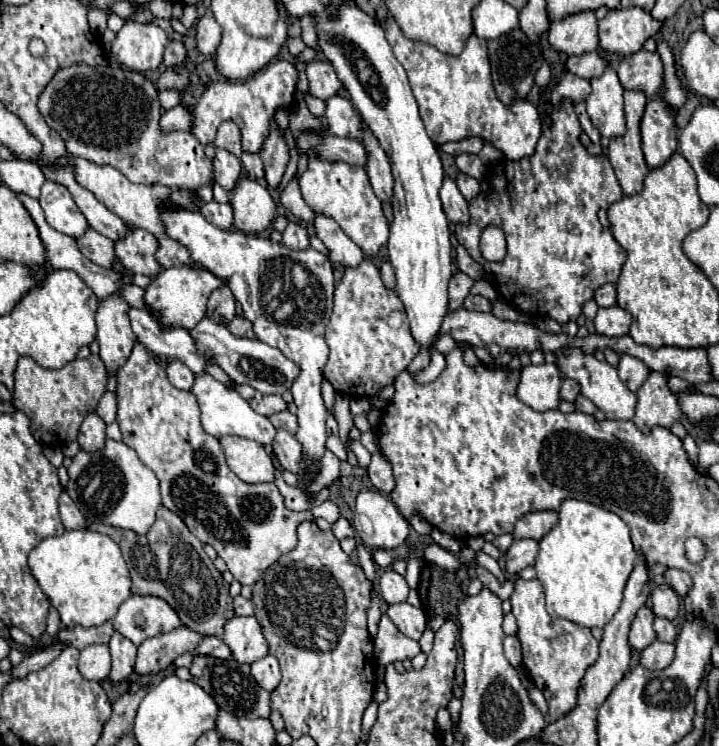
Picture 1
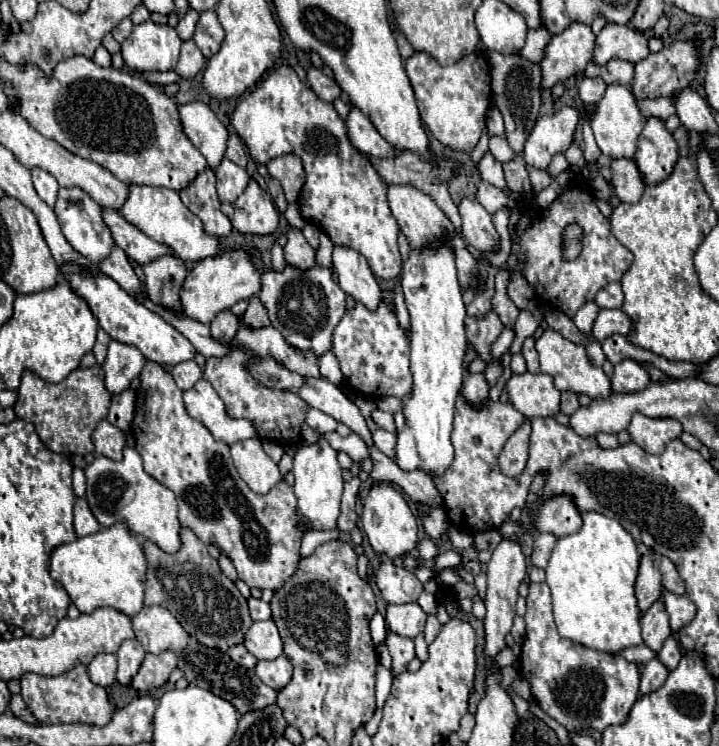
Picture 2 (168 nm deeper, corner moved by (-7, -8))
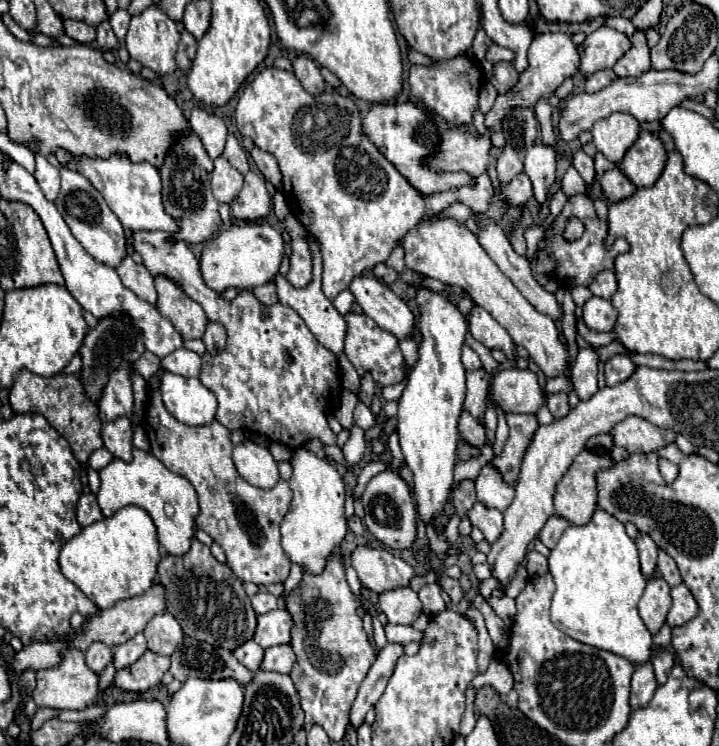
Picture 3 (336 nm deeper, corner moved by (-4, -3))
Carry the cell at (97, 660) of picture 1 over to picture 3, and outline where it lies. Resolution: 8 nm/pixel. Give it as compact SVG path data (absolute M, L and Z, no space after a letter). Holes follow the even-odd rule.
M92 643L88 649L86 649L86 665L94 671L94 673L102 673L104 667L112 661L112 649L104 643Z

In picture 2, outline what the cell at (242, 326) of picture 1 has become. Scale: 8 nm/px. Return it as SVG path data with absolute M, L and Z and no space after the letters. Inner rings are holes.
M253 296L249 300L249 306L247 306L247 312L243 314L243 322L247 322L247 326L269 326L269 316L267 316L267 308L263 306L263 302Z

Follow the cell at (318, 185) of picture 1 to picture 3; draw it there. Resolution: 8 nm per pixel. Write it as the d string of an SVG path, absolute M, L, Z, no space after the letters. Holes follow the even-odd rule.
M266 67L262 69L250 85L246 85L244 93L236 105L236 125L248 133L256 147L272 153L284 175L286 201L292 215L304 225L304 229L320 241L322 259L324 259L324 275L322 289L328 299L334 299L340 291L348 289L348 283L366 269L374 269L378 263L384 263L392 249L400 243L400 239L424 217L432 213L440 213L448 209L452 203L464 203L476 213L484 213L494 197L494 187L488 175L480 175L472 179L472 185L460 185L460 189L446 189L444 193L432 193L424 197L416 187L404 179L396 167L386 161L378 149L368 141L362 133L362 117L352 97L342 97L334 93L310 95L292 71Z

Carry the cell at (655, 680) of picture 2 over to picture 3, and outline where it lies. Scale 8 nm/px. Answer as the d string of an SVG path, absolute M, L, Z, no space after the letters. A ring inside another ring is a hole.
M646 661L644 665L638 665L634 675L632 675L632 693L630 693L630 707L638 709L648 705L648 701L652 699L654 691L656 691L658 683L654 677L654 667L650 661Z

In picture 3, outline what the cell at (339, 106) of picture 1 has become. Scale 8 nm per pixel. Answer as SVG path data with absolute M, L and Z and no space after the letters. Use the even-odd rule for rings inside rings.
M394 103L394 105L372 105L366 117L362 119L364 135L376 145L376 149L404 175L420 193L436 193L458 185L468 185L468 173L432 173L420 165L420 161L430 153L430 149L438 143L438 133L432 117L418 109L412 103Z

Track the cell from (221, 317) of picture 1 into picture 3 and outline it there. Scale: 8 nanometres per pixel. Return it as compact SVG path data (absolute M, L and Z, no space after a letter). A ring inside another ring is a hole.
M210 321L210 323L206 325L206 333L204 333L202 341L206 343L206 351L208 351L208 353L218 353L218 351L222 351L224 345L226 345L226 329L224 329L224 325Z

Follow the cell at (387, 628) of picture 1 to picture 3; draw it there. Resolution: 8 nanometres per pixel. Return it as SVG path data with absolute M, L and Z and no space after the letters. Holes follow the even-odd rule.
M388 643L384 649L378 651L378 659L370 667L366 679L362 681L358 697L352 705L352 711L350 711L352 729L358 729L364 723L368 709L382 697L382 693L384 693L384 689L386 689L386 685L394 673L396 661L402 655L404 655L404 647L396 645L396 643Z

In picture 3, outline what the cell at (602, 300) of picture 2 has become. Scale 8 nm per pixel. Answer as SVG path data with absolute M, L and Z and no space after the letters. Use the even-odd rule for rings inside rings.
M602 271L588 287L596 297L602 297L602 299L610 299L616 289L618 289L618 283L616 283L616 275L614 271Z

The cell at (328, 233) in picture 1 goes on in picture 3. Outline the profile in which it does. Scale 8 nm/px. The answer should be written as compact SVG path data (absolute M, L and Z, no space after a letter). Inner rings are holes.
M362 275L354 277L348 289L354 293L364 313L376 321L376 325L394 333L398 339L412 335L414 331L412 311L398 295L394 295L376 277L362 277Z

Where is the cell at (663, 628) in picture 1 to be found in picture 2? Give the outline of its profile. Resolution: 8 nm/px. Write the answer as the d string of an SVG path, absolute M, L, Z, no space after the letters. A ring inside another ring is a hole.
M669 636L667 640L665 640L665 644L663 644L663 648L657 652L657 658L665 664L665 668L671 672L671 670L675 670L675 666L679 664L679 660L681 660L681 648L679 648L679 644L677 644L677 640L673 638L673 636Z

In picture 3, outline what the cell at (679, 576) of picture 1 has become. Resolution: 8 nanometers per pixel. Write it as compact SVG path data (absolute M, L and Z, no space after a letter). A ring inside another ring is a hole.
M664 551L658 553L658 569L660 569L660 575L662 579L670 585L670 587L676 587L682 583L680 579L680 573L678 573L678 567L674 563L674 559L670 555L666 555Z

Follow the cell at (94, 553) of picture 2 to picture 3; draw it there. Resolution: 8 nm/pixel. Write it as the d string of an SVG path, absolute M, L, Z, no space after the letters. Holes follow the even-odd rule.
M128 505L112 517L84 527L76 537L66 541L58 563L68 581L72 581L98 609L106 609L116 601L146 593L156 581L156 565L160 557L162 553L152 519L144 509Z

